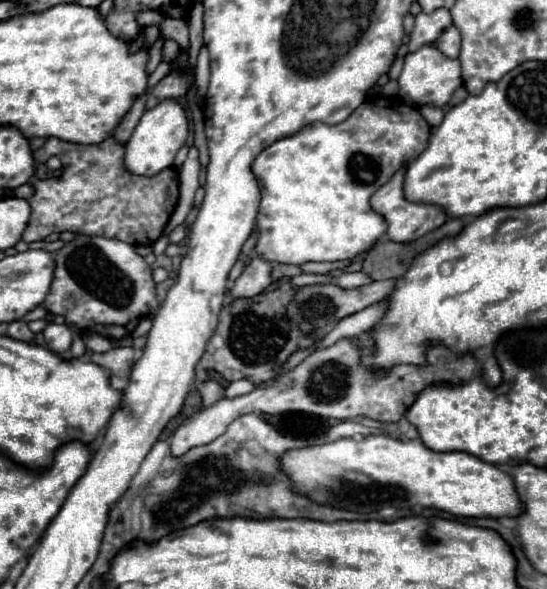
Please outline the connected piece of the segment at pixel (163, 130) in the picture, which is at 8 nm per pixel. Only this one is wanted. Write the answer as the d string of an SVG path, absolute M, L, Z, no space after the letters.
M162 101L154 109L146 109L140 123L136 125L130 141L126 143L126 155L124 155L124 165L132 175L144 175L144 177L154 177L162 169L172 167L174 155L178 149L186 143L188 137L188 119L180 103L176 101Z

